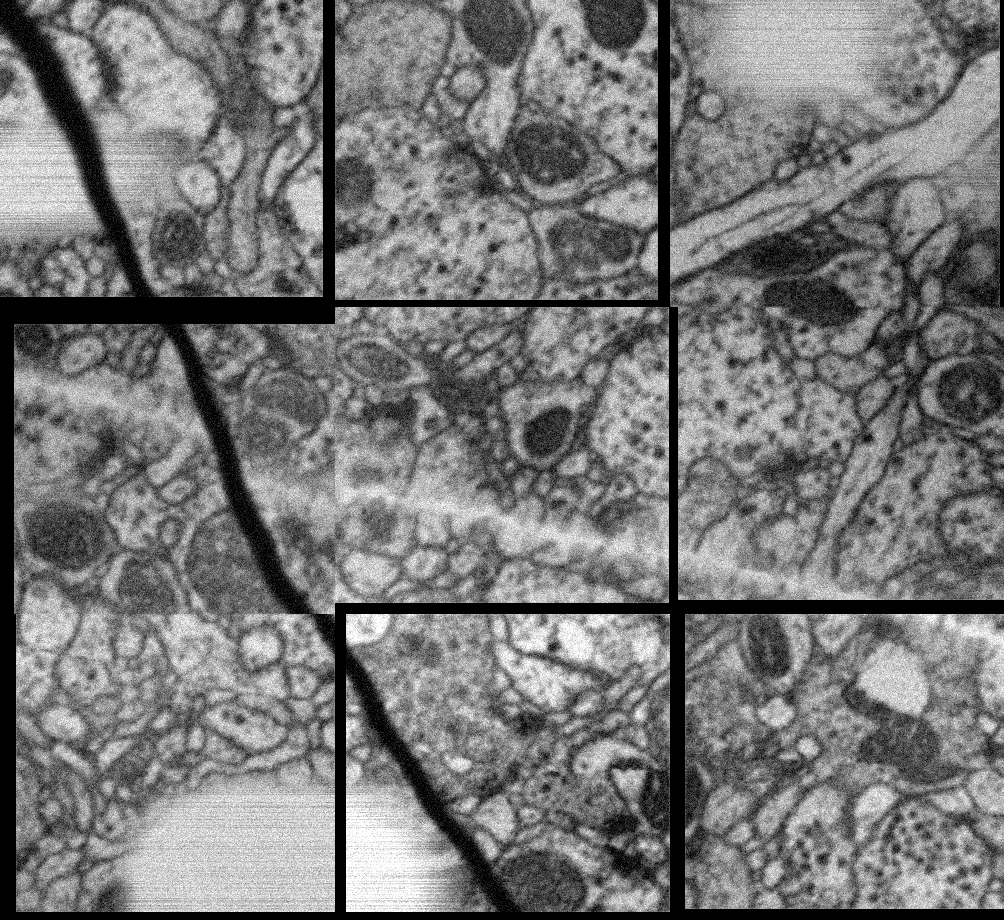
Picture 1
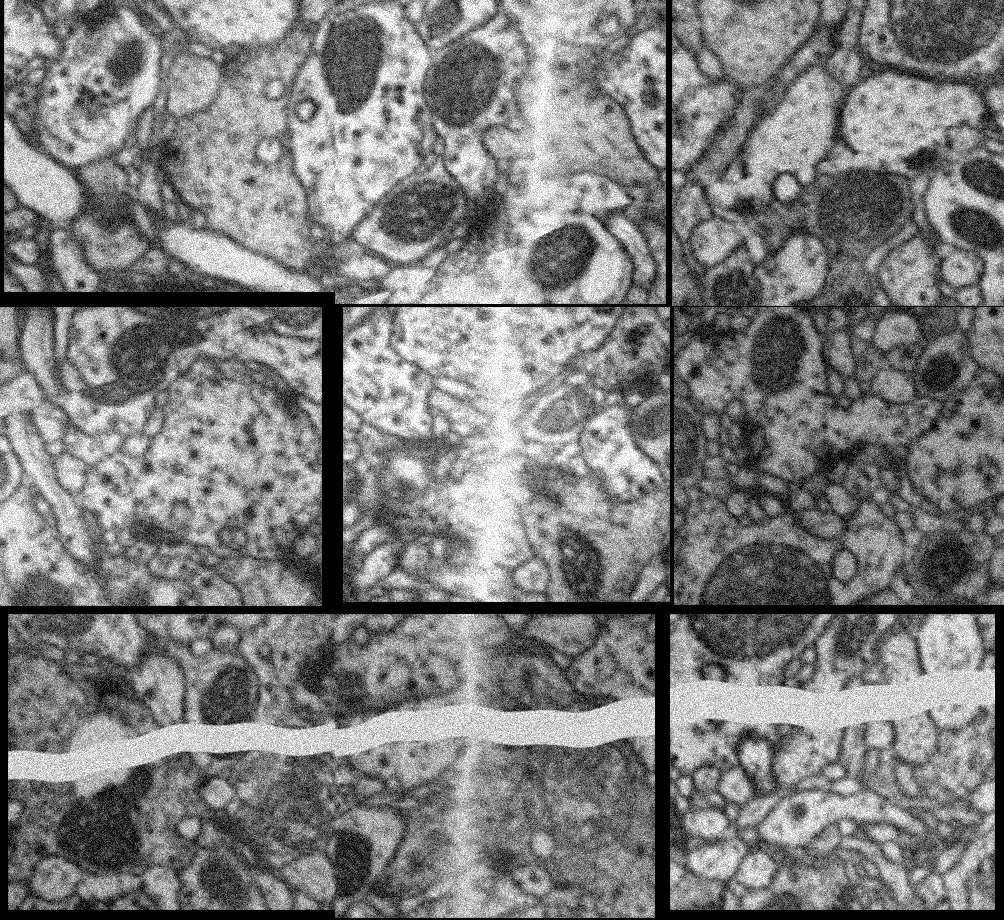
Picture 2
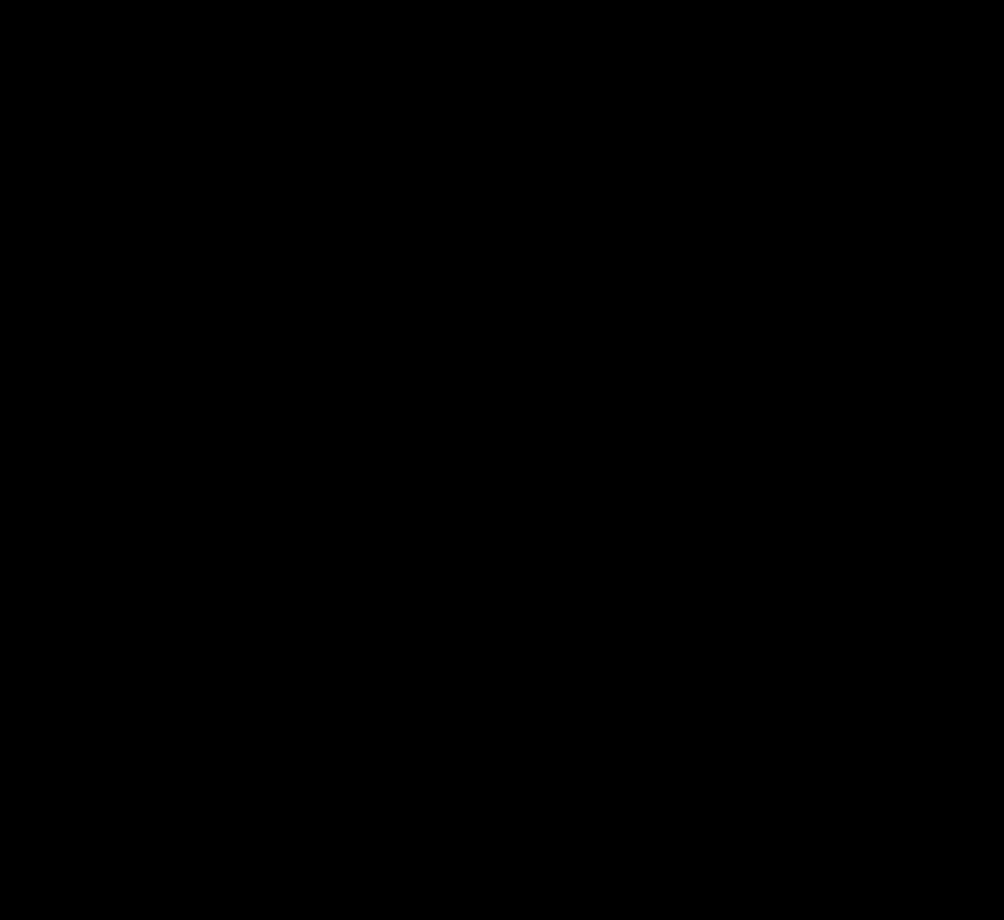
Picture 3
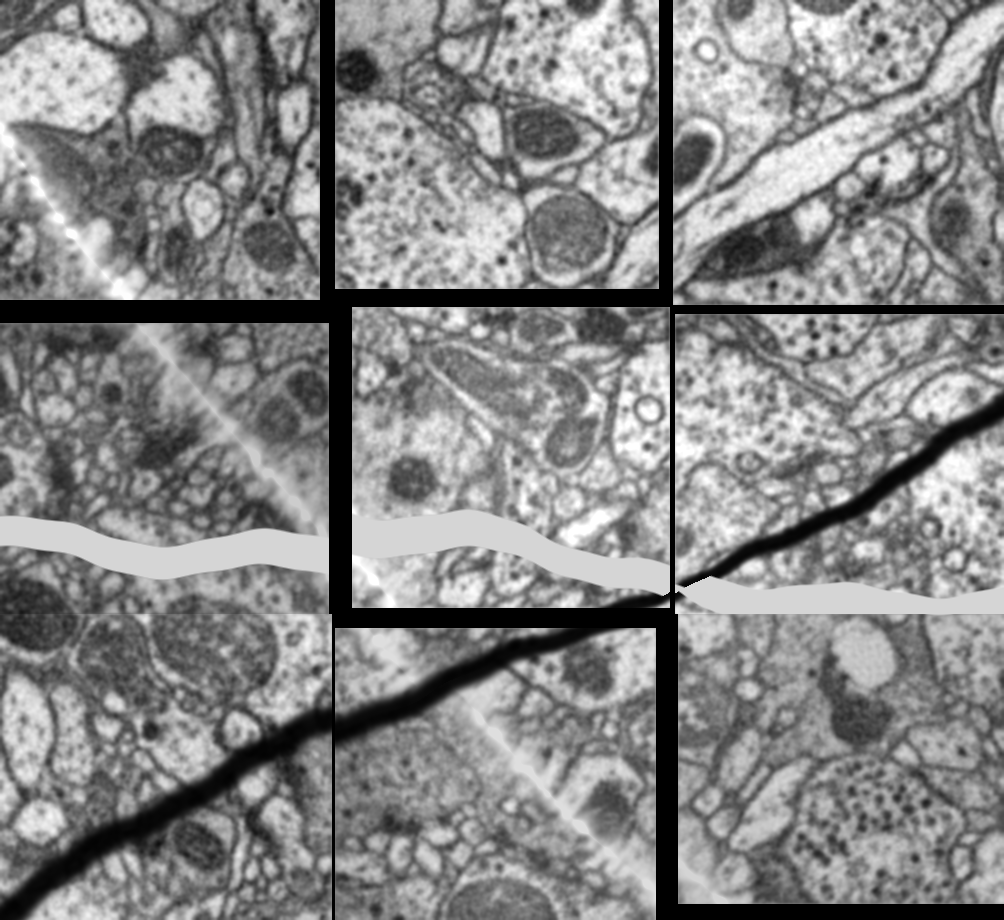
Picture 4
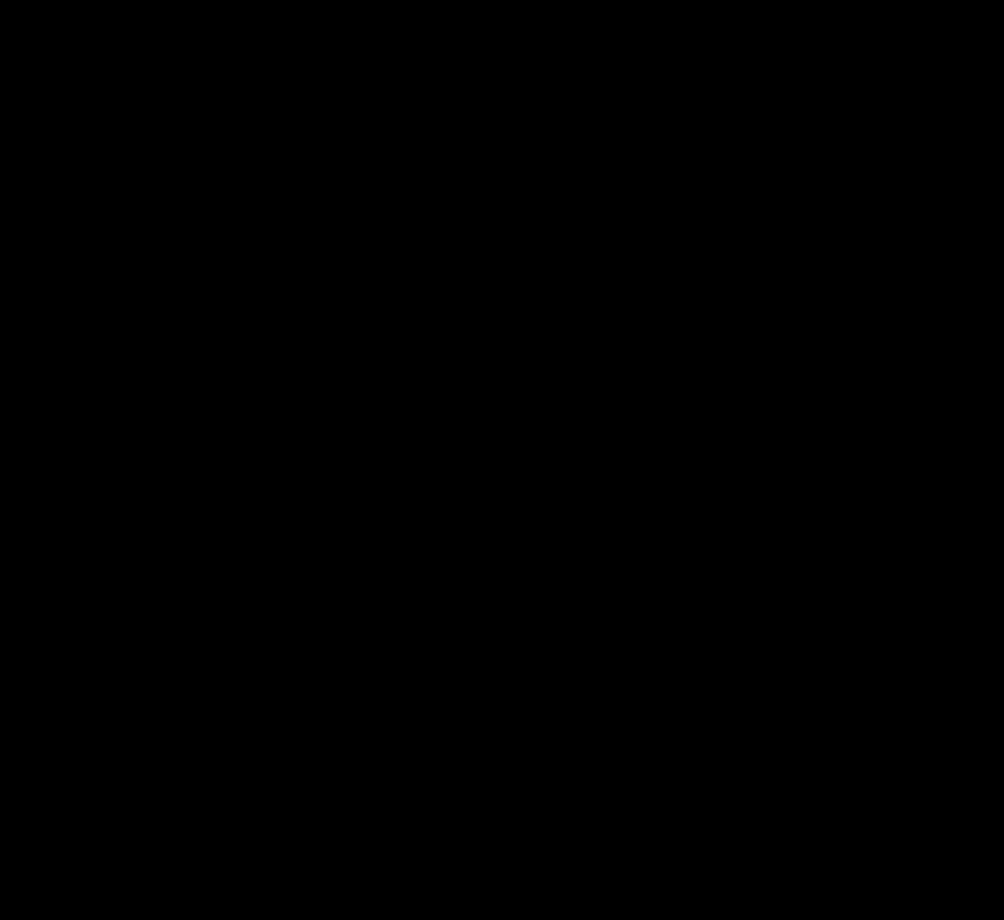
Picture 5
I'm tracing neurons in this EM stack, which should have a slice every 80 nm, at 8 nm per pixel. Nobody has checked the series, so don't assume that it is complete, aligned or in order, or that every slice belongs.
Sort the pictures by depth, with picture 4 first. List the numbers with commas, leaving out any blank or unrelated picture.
4, 1, 2

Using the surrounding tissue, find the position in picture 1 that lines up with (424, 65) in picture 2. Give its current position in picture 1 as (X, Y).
(533, 7)

